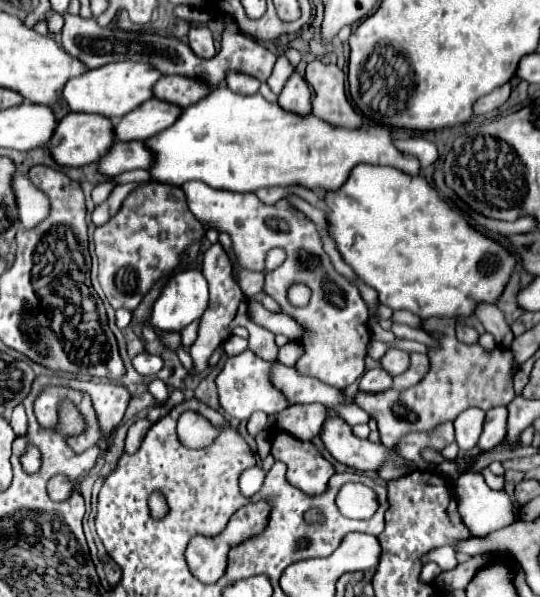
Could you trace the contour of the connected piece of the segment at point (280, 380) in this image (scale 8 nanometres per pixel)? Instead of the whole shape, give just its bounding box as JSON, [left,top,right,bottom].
[269,359,369,425]

